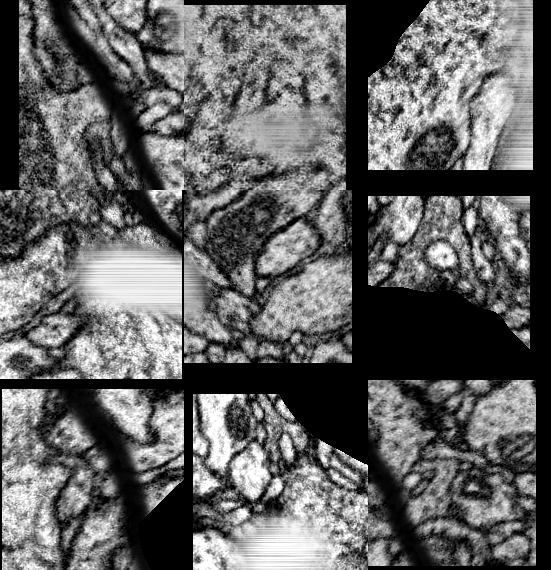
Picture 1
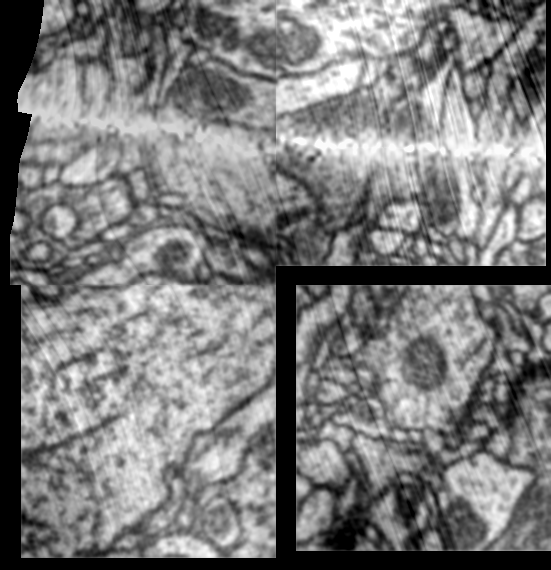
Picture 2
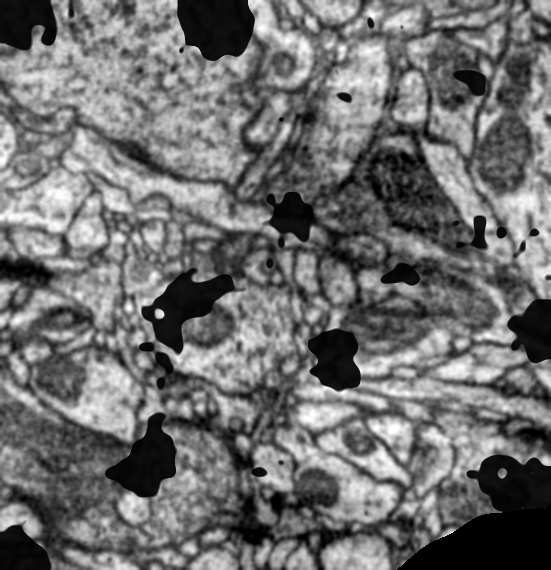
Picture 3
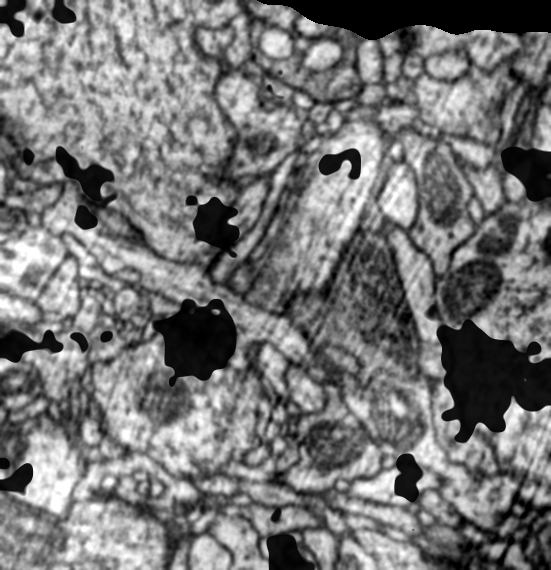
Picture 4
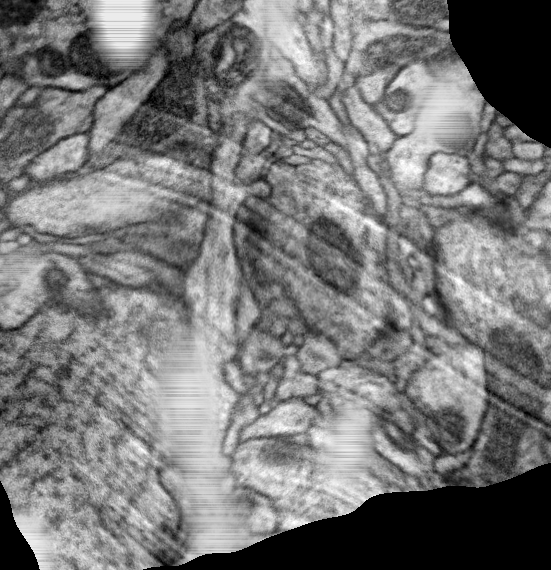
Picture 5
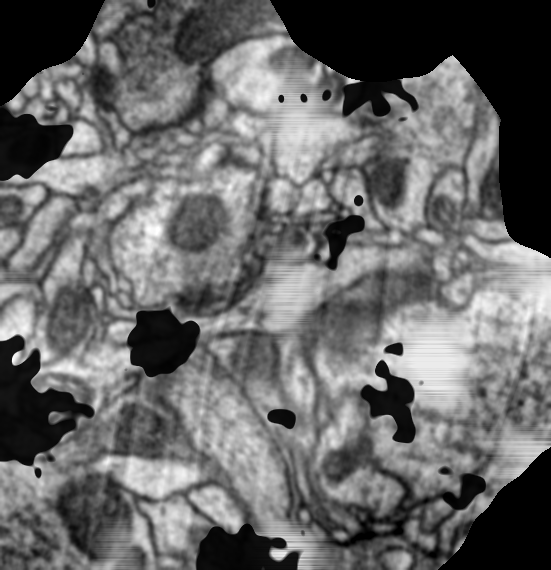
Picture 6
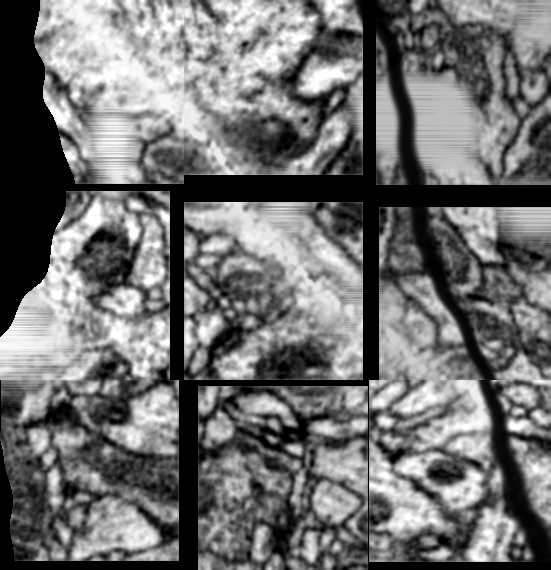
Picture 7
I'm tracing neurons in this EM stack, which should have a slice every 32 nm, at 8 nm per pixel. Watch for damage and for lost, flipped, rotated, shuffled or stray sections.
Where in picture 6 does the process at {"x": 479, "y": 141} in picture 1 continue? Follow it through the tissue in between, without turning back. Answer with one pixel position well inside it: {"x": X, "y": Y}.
{"x": 159, "y": 477}

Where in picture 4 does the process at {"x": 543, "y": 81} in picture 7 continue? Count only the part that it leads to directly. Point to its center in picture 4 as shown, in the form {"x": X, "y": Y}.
{"x": 487, "y": 188}

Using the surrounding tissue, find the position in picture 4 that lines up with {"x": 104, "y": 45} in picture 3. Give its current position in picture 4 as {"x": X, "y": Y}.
{"x": 102, "y": 98}

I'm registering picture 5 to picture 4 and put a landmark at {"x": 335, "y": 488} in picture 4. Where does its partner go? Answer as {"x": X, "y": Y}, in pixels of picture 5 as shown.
{"x": 317, "y": 89}

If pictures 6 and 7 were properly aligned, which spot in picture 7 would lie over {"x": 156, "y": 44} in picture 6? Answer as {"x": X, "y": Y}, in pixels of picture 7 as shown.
{"x": 223, "y": 523}

